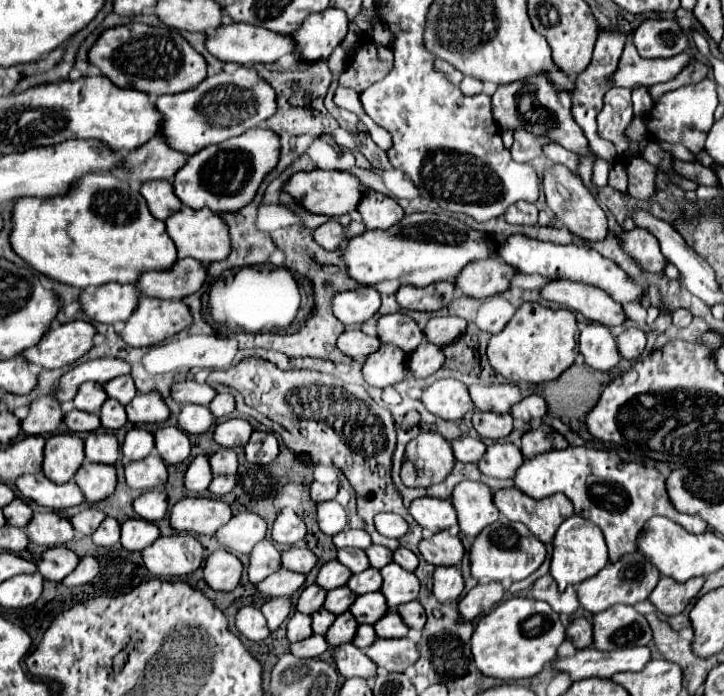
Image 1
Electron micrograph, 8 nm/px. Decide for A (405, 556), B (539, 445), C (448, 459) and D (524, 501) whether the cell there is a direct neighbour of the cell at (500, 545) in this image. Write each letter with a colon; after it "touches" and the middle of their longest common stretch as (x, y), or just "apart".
A: apart
B: apart
C: apart
D: touches (526, 527)

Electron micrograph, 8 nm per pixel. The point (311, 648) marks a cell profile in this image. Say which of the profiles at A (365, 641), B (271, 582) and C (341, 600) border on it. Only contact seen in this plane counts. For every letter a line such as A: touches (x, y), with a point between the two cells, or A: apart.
A: apart
B: apart
C: apart

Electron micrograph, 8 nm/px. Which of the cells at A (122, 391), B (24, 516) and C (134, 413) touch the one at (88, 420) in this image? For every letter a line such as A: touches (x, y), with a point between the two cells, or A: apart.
A: apart
B: apart
C: apart

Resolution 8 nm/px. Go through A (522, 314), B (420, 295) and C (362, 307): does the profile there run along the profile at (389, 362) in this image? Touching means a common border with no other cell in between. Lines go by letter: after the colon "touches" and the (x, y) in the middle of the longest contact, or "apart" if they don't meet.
A: apart
B: apart
C: apart

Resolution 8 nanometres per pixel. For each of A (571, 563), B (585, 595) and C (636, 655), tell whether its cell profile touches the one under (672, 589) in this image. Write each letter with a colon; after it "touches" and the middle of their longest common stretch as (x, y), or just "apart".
A: apart
B: touches (655, 587)
C: apart

